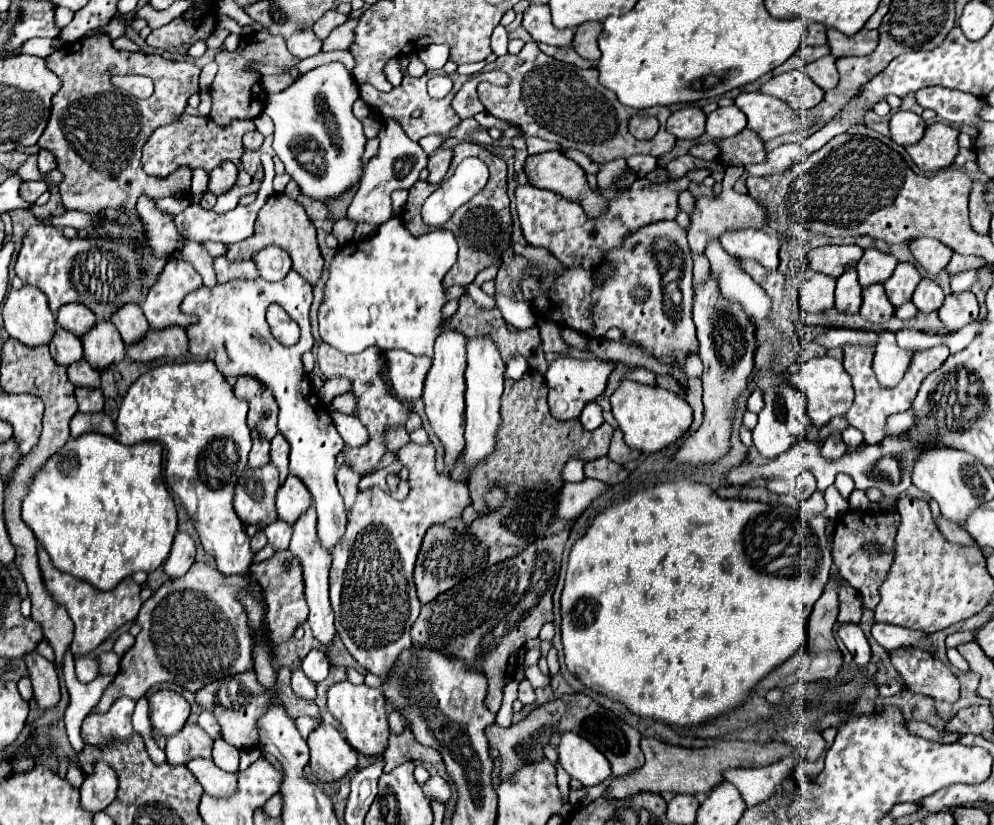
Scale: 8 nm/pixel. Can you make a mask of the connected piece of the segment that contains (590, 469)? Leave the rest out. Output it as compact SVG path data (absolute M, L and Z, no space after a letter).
M598 458L598 460L590 460L584 466L584 474L588 478L596 478L600 482L604 482L606 486L614 486L620 484L628 478L628 470L620 464L614 464L608 458Z

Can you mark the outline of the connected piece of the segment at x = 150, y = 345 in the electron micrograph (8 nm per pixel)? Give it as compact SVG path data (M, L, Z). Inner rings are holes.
M180 326L164 330L148 330L136 344L130 344L126 354L138 362L152 362L156 358L180 358L188 352L188 336Z

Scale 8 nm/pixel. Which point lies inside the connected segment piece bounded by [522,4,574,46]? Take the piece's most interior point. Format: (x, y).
(537, 21)

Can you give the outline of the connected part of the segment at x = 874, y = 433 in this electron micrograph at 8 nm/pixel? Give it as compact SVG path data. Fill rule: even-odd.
M844 346L842 352L844 352L844 358L842 358L844 370L848 372L848 376L852 380L852 388L856 392L854 404L844 416L848 420L848 426L854 426L864 434L864 444L878 444L880 440L890 436L886 432L888 416L910 410L912 400L916 398L916 392L918 392L920 384L924 382L924 376L928 376L928 372L934 372L936 368L940 368L940 364L950 356L948 348L944 348L944 346L936 346L932 350L916 352L910 360L910 366L908 366L904 378L894 388L886 388L886 386L878 384L874 372L872 372L872 358L874 358L874 352L876 352L874 348L870 348L870 346Z

